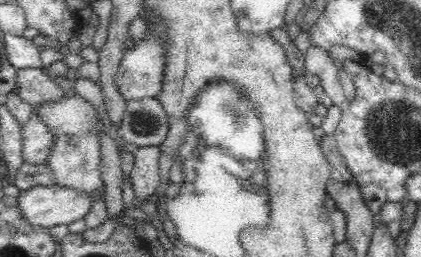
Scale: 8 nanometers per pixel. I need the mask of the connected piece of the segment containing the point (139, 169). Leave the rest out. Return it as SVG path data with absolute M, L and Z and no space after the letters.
M158 145L137 147L132 155L134 162L130 182L136 193L138 207L145 199L149 199L149 195L156 193L157 185L159 185L160 147Z

